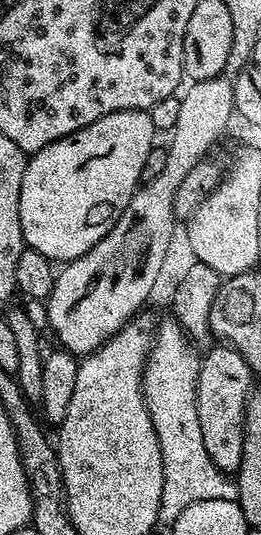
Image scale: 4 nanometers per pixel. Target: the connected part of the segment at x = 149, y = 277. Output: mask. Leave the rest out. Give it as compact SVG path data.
M230 76L209 78L203 82L193 83L187 94L181 95L180 113L176 124L169 135L170 144L167 149L167 163L162 171L154 178L145 179L135 190L132 200L128 200L128 208L120 212L120 220L93 246L84 256L65 263L57 271L54 287L49 298L45 299L46 318L50 321L50 330L58 337L57 345L75 356L85 356L94 350L99 350L107 340L135 314L143 309L142 306L153 295L153 285L159 275L160 263L163 262L164 252L167 251L168 240L171 239L172 228L175 224L173 212L173 197L184 181L184 176L200 164L202 159L211 153L210 150L218 142L218 137L226 130L234 112L234 79Z

